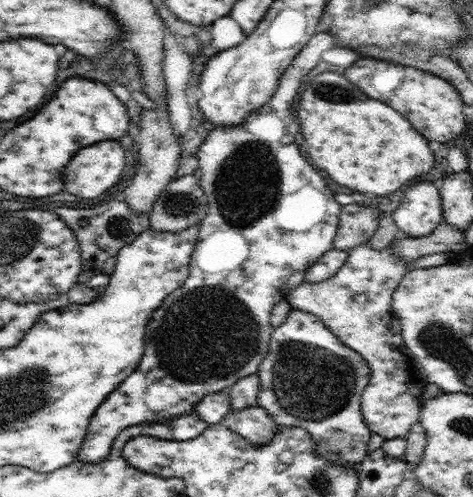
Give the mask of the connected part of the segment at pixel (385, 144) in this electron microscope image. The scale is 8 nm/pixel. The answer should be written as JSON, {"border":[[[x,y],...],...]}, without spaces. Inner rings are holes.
{"border":[[[332,71],[322,72],[305,84],[308,86],[298,96],[298,118],[306,138],[304,150],[334,182],[386,196],[432,170],[435,162],[428,140],[394,108],[368,98],[345,76]]]}

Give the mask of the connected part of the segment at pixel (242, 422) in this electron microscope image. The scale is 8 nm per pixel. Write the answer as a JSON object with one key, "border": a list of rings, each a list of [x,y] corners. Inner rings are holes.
{"border":[[[258,405],[229,411],[222,423],[255,445],[269,443],[280,428],[268,412]]]}

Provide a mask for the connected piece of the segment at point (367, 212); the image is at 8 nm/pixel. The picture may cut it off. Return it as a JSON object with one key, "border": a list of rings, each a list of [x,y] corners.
{"border":[[[360,202],[341,206],[338,232],[333,248],[349,251],[369,241],[380,224],[380,213],[373,212]]]}

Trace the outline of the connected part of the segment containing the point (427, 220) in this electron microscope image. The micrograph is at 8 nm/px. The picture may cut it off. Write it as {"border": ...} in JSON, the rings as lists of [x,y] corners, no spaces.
{"border":[[[422,182],[410,188],[405,192],[404,198],[400,201],[400,206],[391,210],[394,224],[405,232],[405,236],[418,238],[426,236],[444,223],[443,206],[441,201],[441,192],[431,182]]]}

